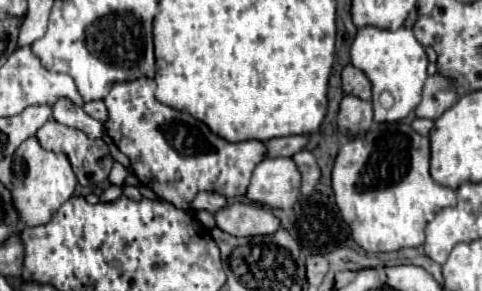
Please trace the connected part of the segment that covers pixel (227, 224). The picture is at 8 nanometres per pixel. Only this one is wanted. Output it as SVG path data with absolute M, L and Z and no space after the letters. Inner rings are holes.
M231 203L215 213L217 227L233 237L267 237L281 229L281 221L263 205Z

